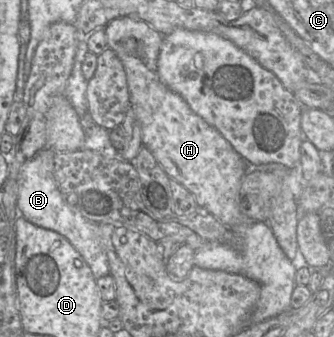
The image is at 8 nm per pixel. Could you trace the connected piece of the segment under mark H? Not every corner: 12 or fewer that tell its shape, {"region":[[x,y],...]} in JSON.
{"region":[[128,16],[104,30],[142,145],[228,228],[252,167],[161,82],[163,35]]}

